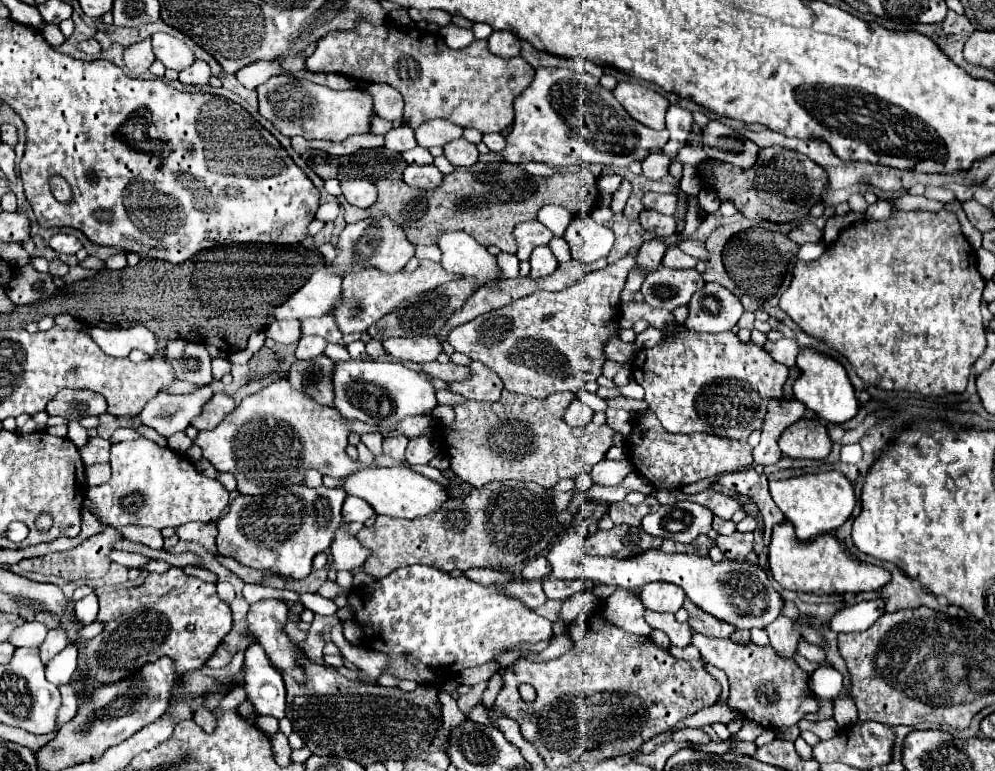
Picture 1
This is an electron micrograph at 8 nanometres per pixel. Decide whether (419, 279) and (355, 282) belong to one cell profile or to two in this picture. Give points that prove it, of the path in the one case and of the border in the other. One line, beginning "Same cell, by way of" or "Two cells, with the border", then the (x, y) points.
Same cell, by way of (385, 287)

